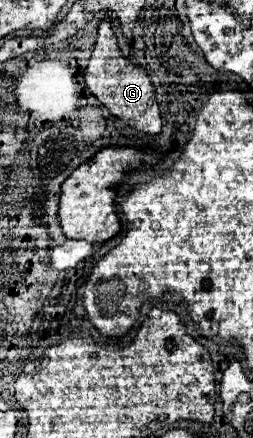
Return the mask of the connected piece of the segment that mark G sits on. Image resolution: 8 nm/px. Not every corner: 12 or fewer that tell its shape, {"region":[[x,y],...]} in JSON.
{"region":[[109,18],[85,70],[109,112],[151,136],[161,132],[155,88],[123,58]]}

